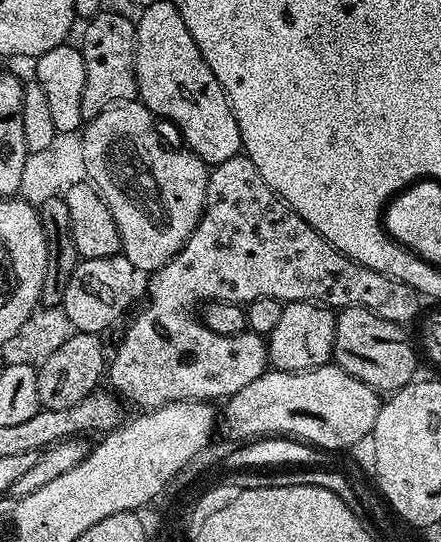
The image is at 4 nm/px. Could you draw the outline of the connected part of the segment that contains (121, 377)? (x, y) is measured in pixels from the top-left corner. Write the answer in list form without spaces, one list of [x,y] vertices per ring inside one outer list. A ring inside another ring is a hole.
[[[239,153],[228,157],[228,161],[213,164],[210,176],[208,177],[208,189],[206,190],[206,204],[202,210],[200,221],[196,225],[194,232],[188,237],[188,241],[181,249],[168,260],[163,267],[149,276],[150,284],[146,287],[146,304],[138,311],[138,316],[131,321],[126,327],[126,332],[122,335],[122,340],[118,343],[118,348],[112,351],[112,358],[108,363],[108,383],[115,392],[127,404],[135,403],[138,409],[153,409],[155,407],[163,407],[169,403],[188,403],[191,401],[219,401],[225,400],[227,397],[234,395],[240,389],[244,389],[244,385],[249,385],[251,381],[256,381],[256,377],[260,377],[268,370],[268,360],[266,357],[266,339],[256,334],[252,330],[244,330],[240,334],[235,335],[233,339],[226,339],[220,333],[212,333],[212,329],[208,329],[201,318],[196,317],[196,308],[199,305],[207,303],[236,303],[245,305],[256,301],[260,297],[272,297],[273,299],[281,299],[283,304],[288,303],[321,303],[322,306],[331,309],[341,309],[344,307],[367,307],[370,311],[378,312],[380,317],[384,317],[393,323],[410,325],[414,318],[417,320],[418,302],[420,296],[417,291],[412,290],[407,283],[401,283],[399,279],[388,277],[384,273],[376,273],[376,269],[368,269],[361,267],[359,263],[353,263],[344,253],[340,253],[332,244],[326,242],[324,237],[320,237],[320,233],[316,233],[316,229],[312,229],[312,225],[308,225],[308,221],[304,221],[304,217],[300,217],[294,210],[279,197],[276,192],[264,181],[264,177],[260,177],[260,173],[256,169],[256,165],[252,165],[250,158],[245,153]]]

